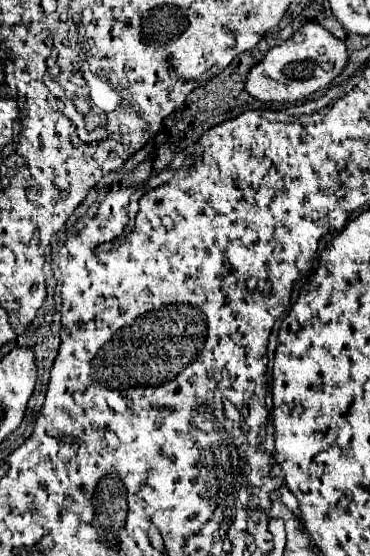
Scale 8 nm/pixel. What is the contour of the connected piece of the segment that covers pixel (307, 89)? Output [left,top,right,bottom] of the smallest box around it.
[244,23,348,103]

